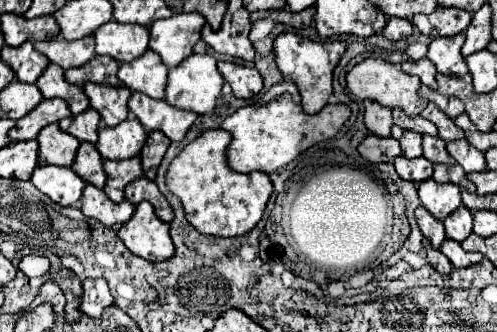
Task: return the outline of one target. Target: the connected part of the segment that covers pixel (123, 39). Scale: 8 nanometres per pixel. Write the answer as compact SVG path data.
M116 20L102 24L96 32L96 54L112 56L116 62L130 62L148 48L148 28L138 24L120 24Z

